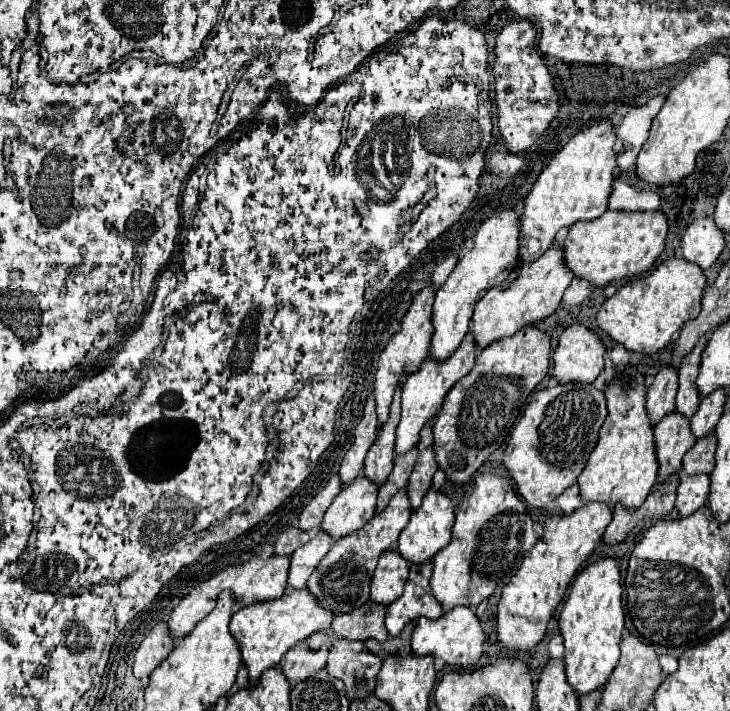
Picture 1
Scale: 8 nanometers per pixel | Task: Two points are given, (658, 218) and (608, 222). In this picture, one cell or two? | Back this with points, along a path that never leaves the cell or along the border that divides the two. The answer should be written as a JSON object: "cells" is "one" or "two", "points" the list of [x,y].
{"cells":"one","points":[[634,222]]}

